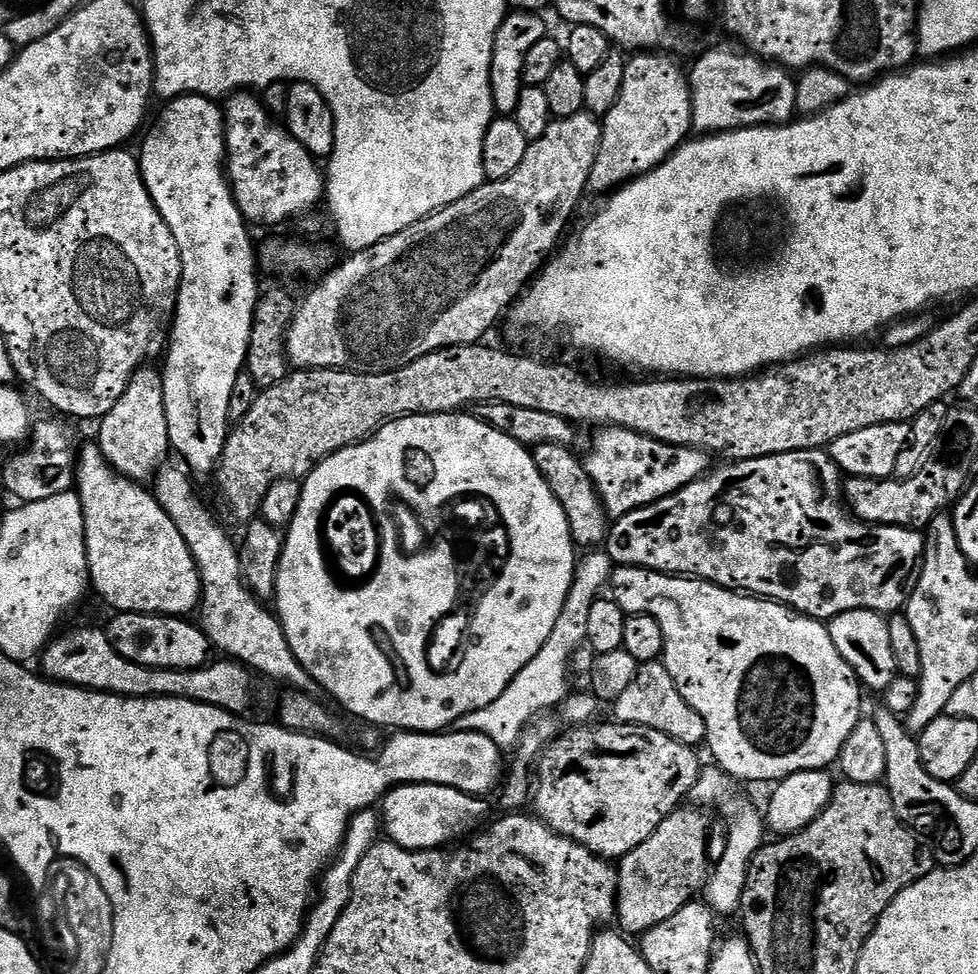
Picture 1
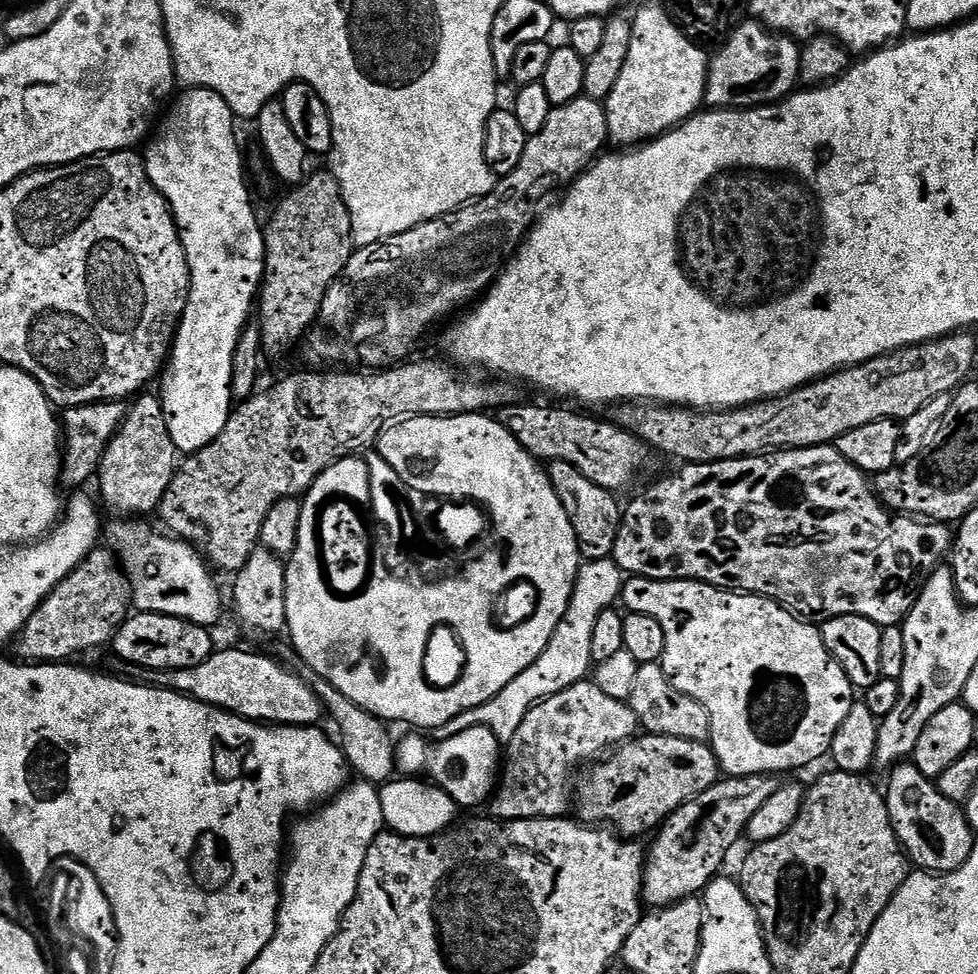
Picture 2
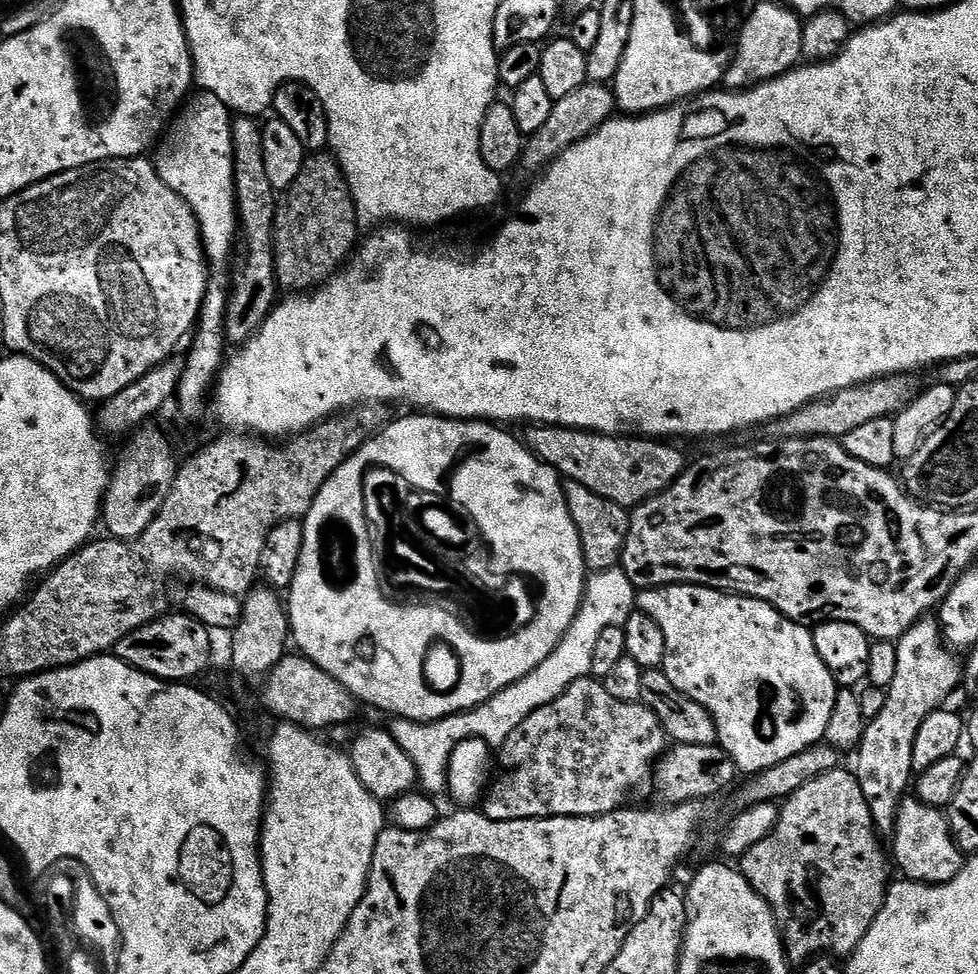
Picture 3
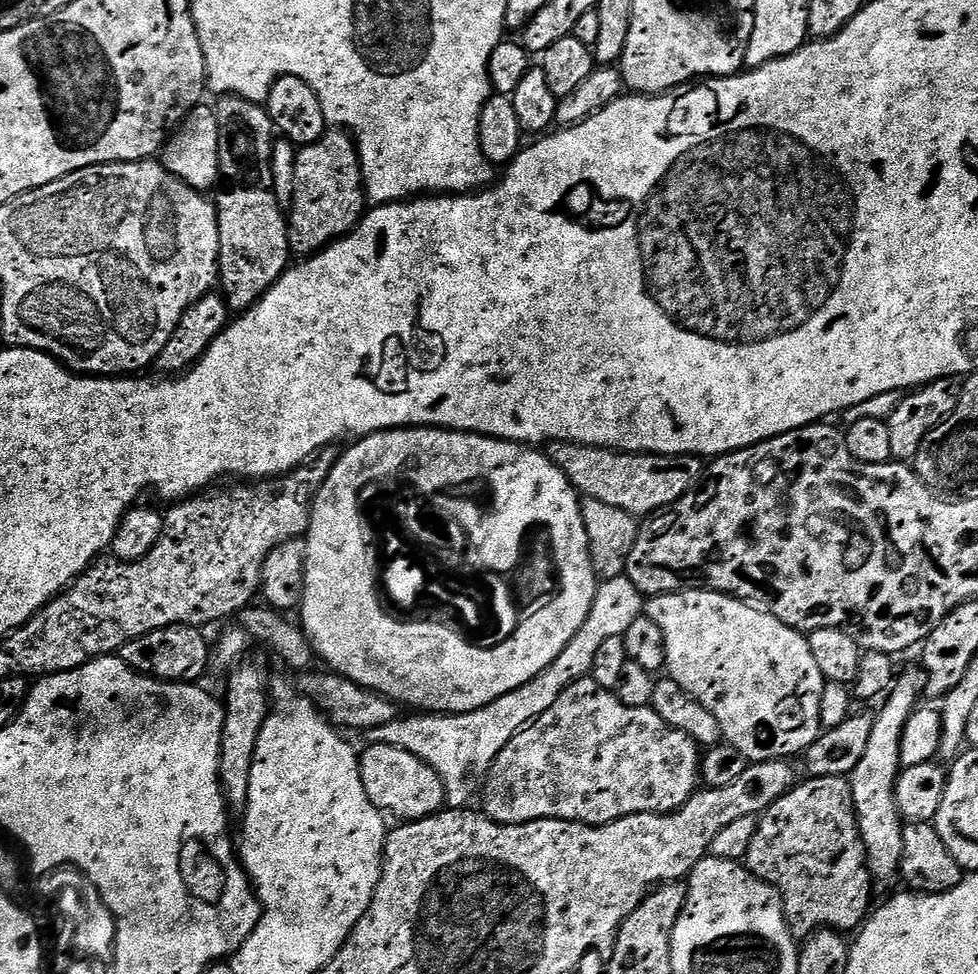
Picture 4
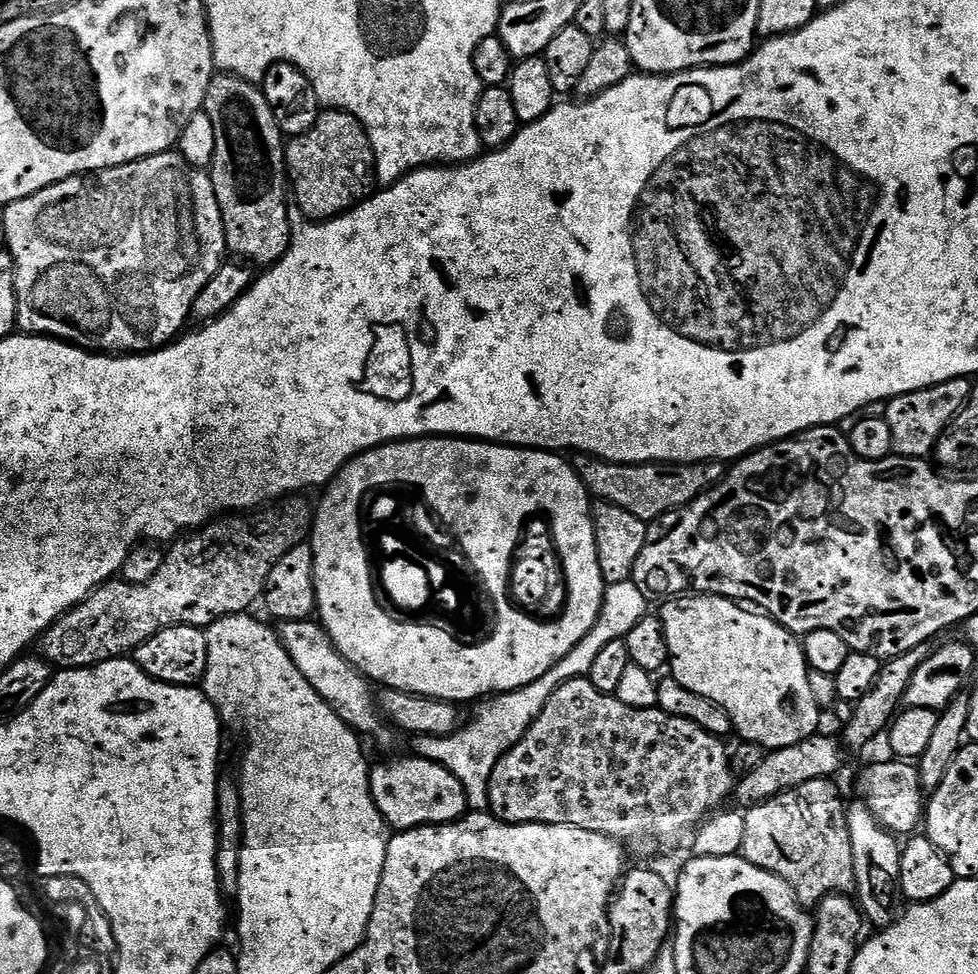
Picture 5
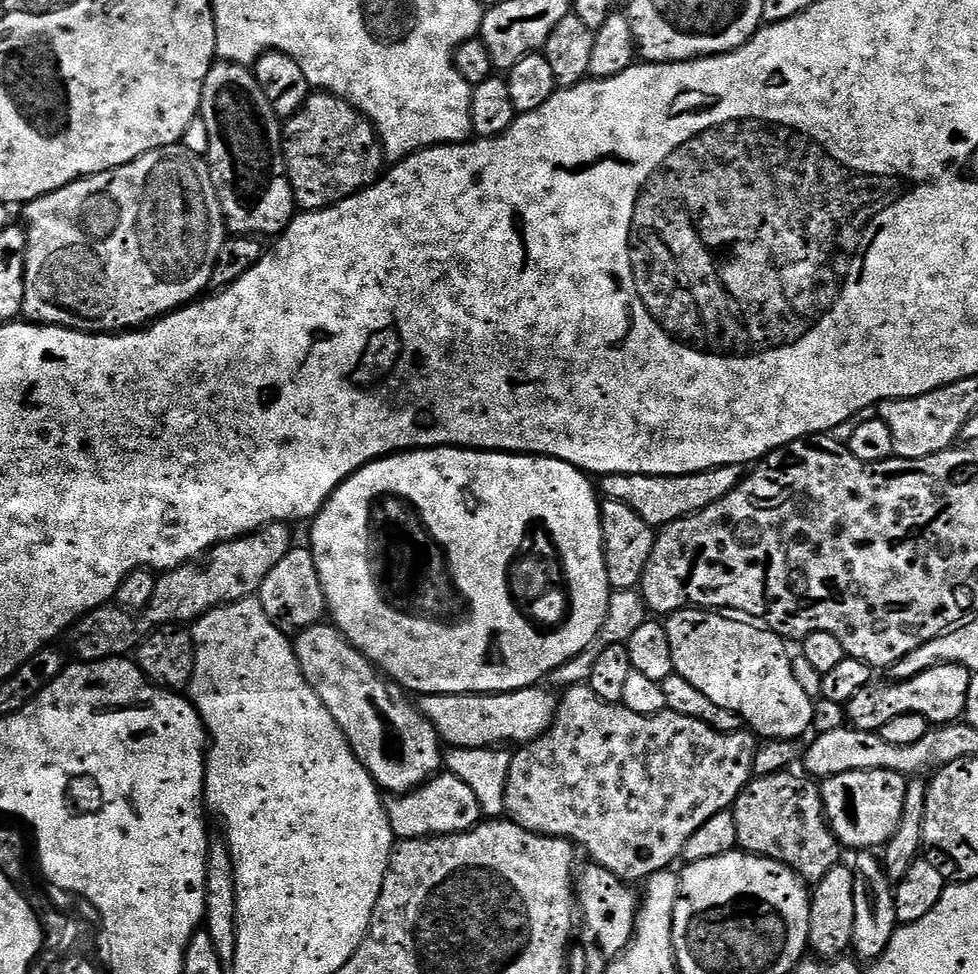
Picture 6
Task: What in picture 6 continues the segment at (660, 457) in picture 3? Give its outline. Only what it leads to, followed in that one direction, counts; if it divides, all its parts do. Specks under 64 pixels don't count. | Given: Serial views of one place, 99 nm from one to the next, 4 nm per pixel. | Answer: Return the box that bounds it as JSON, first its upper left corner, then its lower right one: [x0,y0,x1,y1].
[598,464,742,530]

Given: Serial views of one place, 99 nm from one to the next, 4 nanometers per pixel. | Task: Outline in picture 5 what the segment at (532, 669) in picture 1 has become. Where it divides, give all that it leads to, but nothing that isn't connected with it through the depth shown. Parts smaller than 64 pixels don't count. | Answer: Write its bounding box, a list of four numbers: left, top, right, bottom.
[415,579,649,811]

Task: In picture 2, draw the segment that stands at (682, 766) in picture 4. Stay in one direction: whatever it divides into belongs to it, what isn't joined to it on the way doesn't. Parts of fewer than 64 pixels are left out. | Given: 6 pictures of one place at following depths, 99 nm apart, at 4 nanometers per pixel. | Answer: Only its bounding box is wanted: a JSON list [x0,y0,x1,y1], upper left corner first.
[491,679,640,822]

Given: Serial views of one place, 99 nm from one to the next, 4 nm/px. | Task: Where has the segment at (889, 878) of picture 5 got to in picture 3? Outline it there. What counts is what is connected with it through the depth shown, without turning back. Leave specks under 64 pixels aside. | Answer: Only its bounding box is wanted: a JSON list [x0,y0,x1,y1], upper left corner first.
[855,618,962,834]

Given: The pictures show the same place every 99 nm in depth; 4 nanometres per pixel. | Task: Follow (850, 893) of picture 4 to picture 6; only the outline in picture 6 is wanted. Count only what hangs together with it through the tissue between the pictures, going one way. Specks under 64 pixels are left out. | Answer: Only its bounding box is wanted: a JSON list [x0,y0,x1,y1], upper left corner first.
[730,770,842,882]

